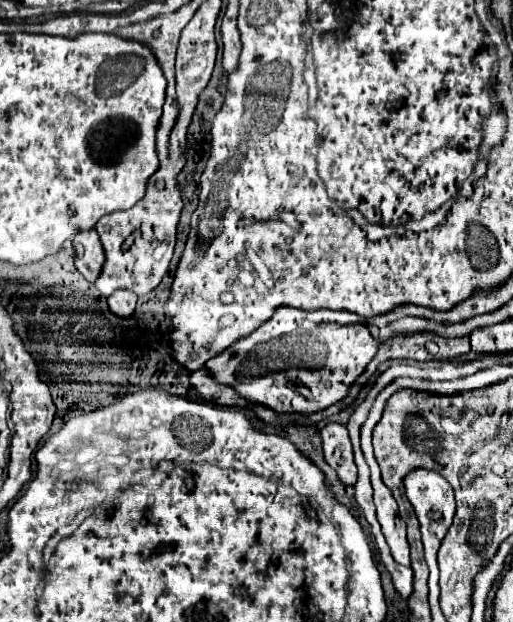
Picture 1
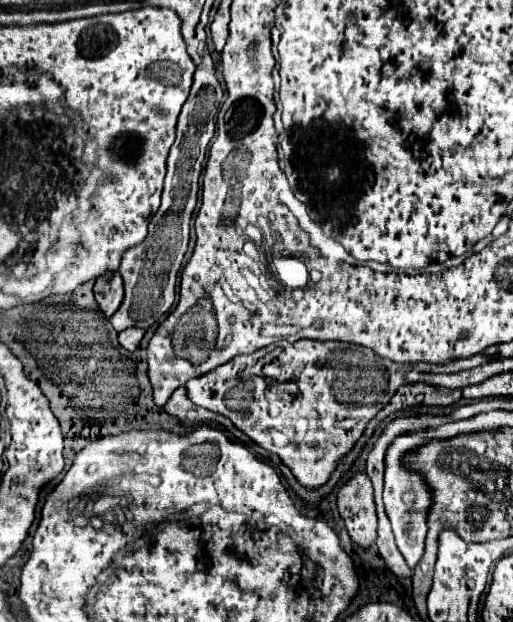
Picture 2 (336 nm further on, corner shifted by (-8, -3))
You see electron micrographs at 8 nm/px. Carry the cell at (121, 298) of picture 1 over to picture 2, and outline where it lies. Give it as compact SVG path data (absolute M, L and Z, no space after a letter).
M130 326L130 328L122 330L120 336L118 336L120 346L124 346L124 348L130 350L130 352L134 352L134 350L138 348L138 344L140 344L144 332L146 332L146 330L140 330L140 328L136 328L136 326Z

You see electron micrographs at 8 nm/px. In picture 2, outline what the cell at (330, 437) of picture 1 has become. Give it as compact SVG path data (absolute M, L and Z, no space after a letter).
M356 472L346 484L342 484L336 504L350 538L358 546L368 548L376 540L376 506L368 474Z

